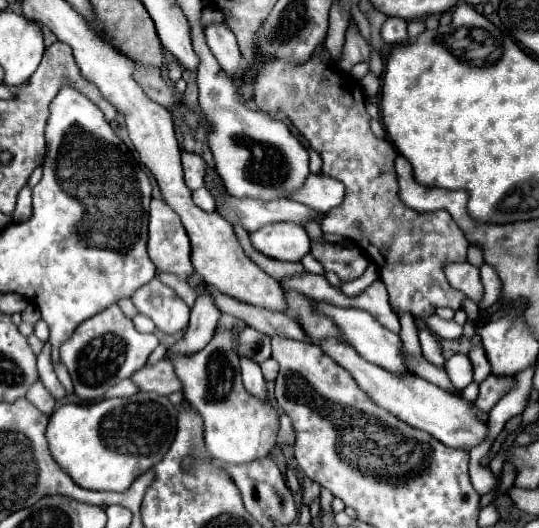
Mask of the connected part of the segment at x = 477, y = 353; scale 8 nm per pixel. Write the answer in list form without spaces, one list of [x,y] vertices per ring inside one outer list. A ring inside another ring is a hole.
[[[481,345],[471,347],[471,351],[467,353],[467,357],[469,357],[469,359],[471,359],[471,363],[473,363],[475,381],[477,381],[477,383],[481,383],[481,381],[491,373],[491,365],[489,365],[489,361],[487,361],[487,355],[485,355],[483,347],[481,347]]]

